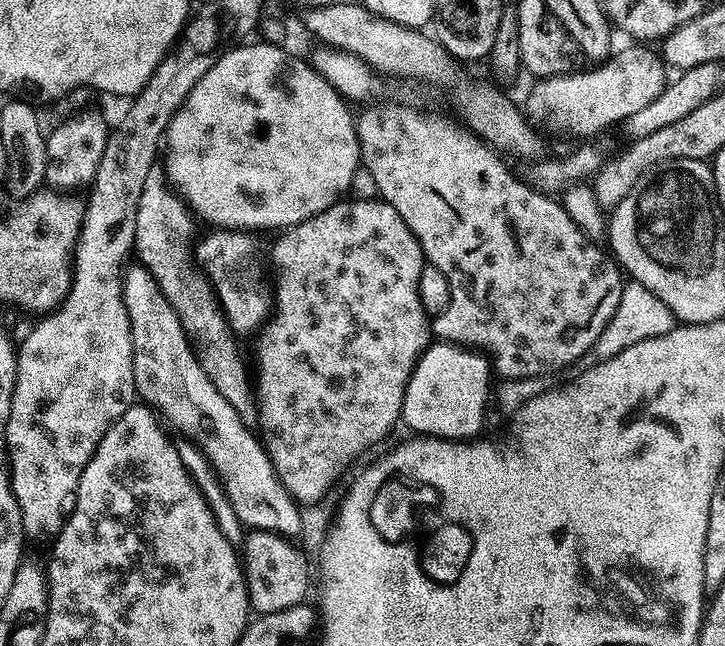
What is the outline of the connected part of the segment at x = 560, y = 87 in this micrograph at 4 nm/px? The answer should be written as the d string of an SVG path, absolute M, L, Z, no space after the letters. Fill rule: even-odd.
M644 46L632 47L636 48L609 55L603 62L592 66L589 72L573 70L563 76L537 79L524 104L522 100L528 123L545 133L548 131L557 132L560 136L592 138L588 136L596 136L599 132L606 131L611 124L627 121L637 114L638 110L650 105L650 102L658 98L660 89L666 83L666 77L660 73L661 65L657 55L655 58Z

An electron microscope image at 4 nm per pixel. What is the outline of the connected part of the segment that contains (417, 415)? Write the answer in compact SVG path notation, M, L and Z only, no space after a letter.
M432 342L420 353L408 379L404 405L400 411L402 424L413 428L420 436L434 436L438 440L471 441L479 437L484 428L484 411L490 404L490 393L494 388L494 369L483 351L473 350L453 342Z

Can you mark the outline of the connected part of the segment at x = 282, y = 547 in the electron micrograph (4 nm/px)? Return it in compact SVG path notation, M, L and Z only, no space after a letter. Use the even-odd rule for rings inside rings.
M249 531L242 541L244 583L248 585L248 602L253 613L265 616L305 603L308 592L308 564L285 537L273 532Z

